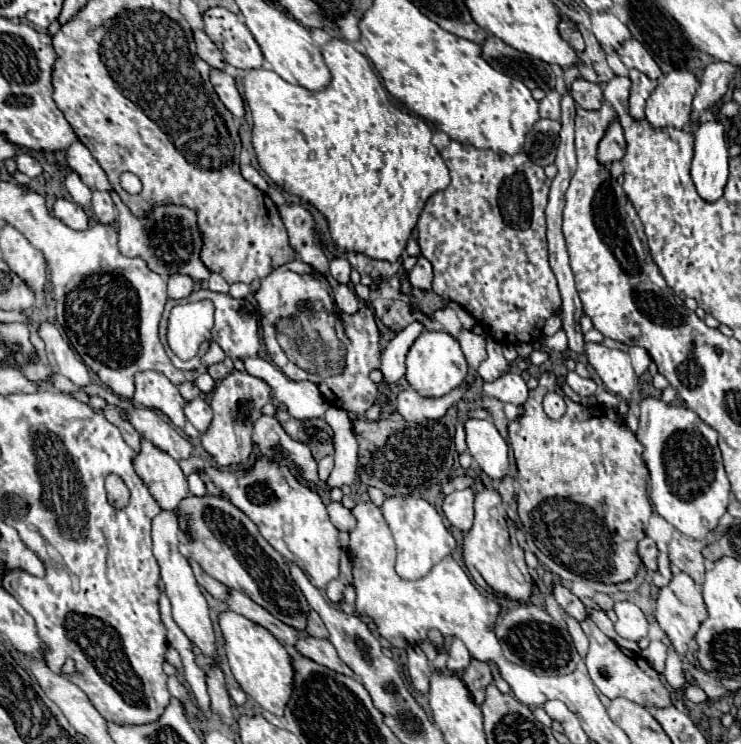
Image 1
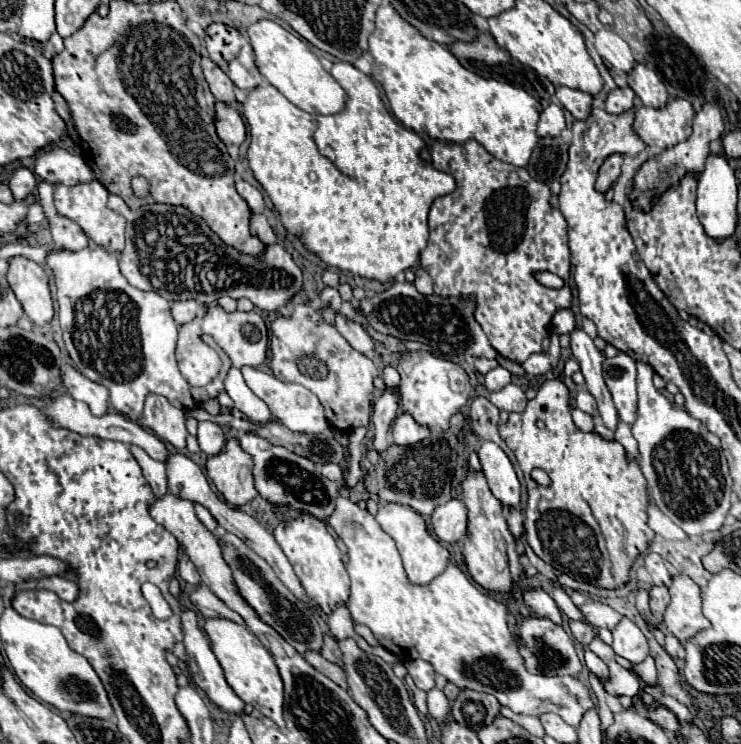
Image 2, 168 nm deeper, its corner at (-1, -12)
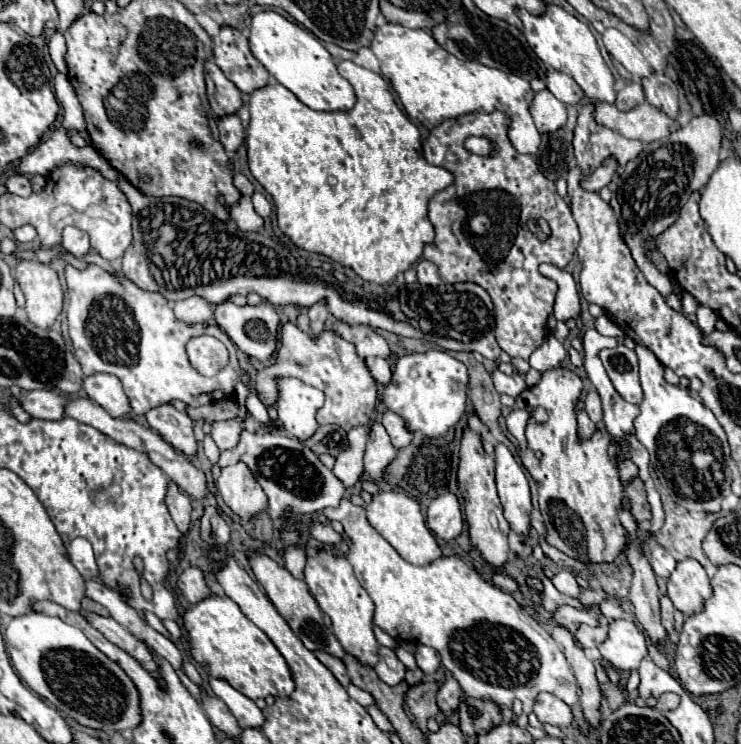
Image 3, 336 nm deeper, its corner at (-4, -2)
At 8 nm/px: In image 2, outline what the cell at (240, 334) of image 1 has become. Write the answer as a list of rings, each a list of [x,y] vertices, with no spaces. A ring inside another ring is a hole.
[[[211,304],[205,312],[205,316],[197,318],[197,322],[201,324],[203,334],[211,334],[215,338],[215,342],[219,342],[219,346],[227,352],[227,356],[231,358],[235,368],[241,368],[241,366],[257,368],[259,364],[265,362],[265,358],[267,358],[267,326],[259,314],[255,314],[255,312],[229,314],[219,304]]]

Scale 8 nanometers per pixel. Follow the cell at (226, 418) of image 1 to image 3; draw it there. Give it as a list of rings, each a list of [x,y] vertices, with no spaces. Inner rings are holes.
[[[244,462],[222,468],[216,486],[224,502],[244,520],[248,520],[256,512],[262,512],[268,506],[264,490],[254,480],[252,472]]]

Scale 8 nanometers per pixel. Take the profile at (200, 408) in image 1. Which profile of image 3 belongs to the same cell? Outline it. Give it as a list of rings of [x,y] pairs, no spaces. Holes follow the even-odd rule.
[[[248,416],[244,420],[236,418],[236,420],[226,420],[226,422],[212,422],[210,424],[210,436],[214,438],[214,442],[220,450],[228,450],[228,448],[236,446],[242,430],[256,432],[256,428],[258,428],[258,422],[252,416]]]

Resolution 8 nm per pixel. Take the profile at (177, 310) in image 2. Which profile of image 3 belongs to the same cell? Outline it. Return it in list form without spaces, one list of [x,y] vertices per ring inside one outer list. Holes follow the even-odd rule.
[[[190,296],[186,300],[178,300],[174,304],[174,314],[178,320],[188,322],[188,324],[196,324],[196,322],[210,322],[214,312],[210,302],[206,302],[200,296]]]

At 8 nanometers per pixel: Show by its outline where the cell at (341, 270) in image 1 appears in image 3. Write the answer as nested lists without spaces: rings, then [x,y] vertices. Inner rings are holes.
[[[320,300],[320,302],[316,302],[314,306],[310,306],[308,316],[310,316],[310,324],[312,324],[312,334],[314,334],[314,336],[320,334],[320,332],[324,330],[324,320],[330,316],[330,312],[328,312],[328,308],[326,308],[326,302]]]

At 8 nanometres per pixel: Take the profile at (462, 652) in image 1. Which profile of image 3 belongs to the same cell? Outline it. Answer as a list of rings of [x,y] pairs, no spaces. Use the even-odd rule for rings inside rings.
[[[448,676],[448,680],[442,684],[442,688],[440,688],[440,692],[438,692],[438,706],[440,706],[440,710],[442,710],[446,716],[450,716],[450,714],[458,708],[460,694],[462,694],[460,684],[456,682],[454,676]]]

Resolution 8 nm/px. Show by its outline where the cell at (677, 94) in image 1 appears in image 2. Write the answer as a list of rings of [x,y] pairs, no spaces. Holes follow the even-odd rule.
[[[685,98],[669,100],[669,104],[661,110],[653,110],[647,106],[639,106],[635,110],[633,132],[649,146],[649,148],[671,148],[685,138],[691,136],[693,122],[693,106]]]

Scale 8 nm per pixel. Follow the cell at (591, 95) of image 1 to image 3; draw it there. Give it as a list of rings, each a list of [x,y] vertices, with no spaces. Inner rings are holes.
[[[550,70],[546,78],[546,86],[564,104],[578,104],[584,98],[582,88],[568,74],[562,74],[562,72]]]

